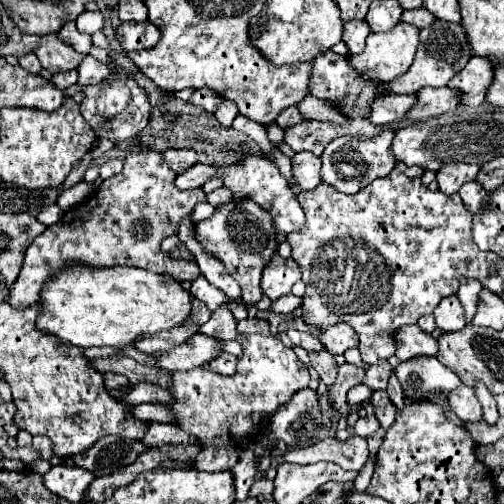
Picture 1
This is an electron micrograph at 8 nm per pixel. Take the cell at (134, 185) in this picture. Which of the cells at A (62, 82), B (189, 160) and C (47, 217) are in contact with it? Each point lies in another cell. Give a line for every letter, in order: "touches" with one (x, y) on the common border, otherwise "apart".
A: apart
B: touches (167, 164)
C: touches (58, 221)

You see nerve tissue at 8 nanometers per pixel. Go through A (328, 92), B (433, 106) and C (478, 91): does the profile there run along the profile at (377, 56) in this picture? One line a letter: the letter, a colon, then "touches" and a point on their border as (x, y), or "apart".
A: touches (360, 73)
B: apart
C: apart

